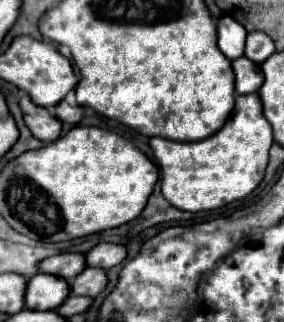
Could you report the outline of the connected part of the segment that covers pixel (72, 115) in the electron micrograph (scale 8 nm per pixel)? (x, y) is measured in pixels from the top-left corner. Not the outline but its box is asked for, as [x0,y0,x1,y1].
[52,101,84,125]

